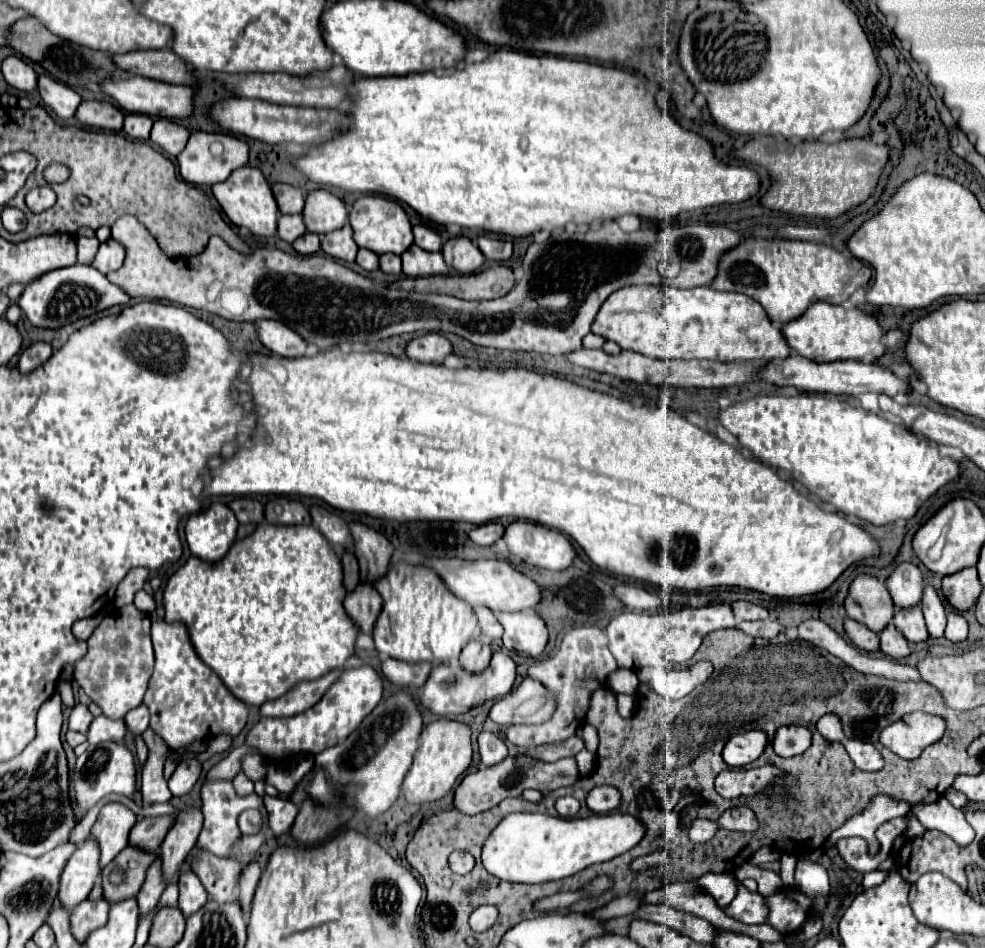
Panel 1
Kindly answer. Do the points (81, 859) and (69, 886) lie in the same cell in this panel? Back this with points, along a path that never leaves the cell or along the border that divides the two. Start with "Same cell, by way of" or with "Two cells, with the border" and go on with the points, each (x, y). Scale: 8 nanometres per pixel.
Same cell, by way of (72, 873)

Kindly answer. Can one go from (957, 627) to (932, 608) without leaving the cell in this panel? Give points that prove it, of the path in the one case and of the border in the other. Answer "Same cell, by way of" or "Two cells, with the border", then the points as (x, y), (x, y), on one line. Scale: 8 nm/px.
Two cells, with the border (944, 636), (944, 631), (947, 625), (947, 617), (945, 612), (947, 607)

